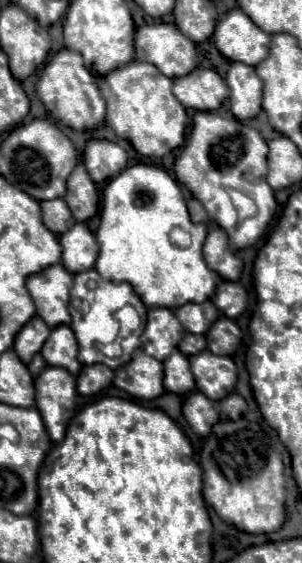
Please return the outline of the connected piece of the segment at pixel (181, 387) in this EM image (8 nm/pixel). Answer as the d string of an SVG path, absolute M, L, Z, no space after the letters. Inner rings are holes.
M175 348L173 354L163 364L165 364L165 378L163 378L165 390L169 390L173 394L179 394L179 396L195 390L195 380L193 380L193 374L189 370L187 356L183 356Z

